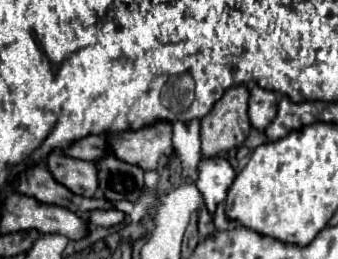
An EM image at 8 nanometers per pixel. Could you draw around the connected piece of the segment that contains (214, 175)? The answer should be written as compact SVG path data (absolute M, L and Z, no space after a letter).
M212 157L212 159L202 159L198 163L196 187L200 189L210 215L214 215L218 203L226 199L226 191L232 185L234 177L236 173L226 159Z

